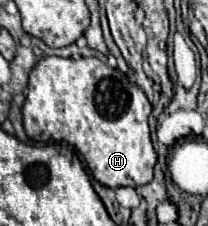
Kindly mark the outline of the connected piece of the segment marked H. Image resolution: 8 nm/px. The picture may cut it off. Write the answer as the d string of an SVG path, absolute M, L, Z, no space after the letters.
M43 57L29 75L27 97L21 107L21 113L23 113L23 127L29 139L33 139L35 143L67 141L83 155L87 167L91 169L93 177L99 183L117 189L117 187L147 185L153 179L157 153L153 149L147 125L151 103L135 83L129 83L125 73L107 67L97 57L79 57L79 59Z

